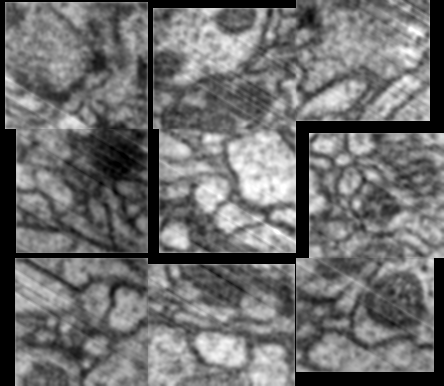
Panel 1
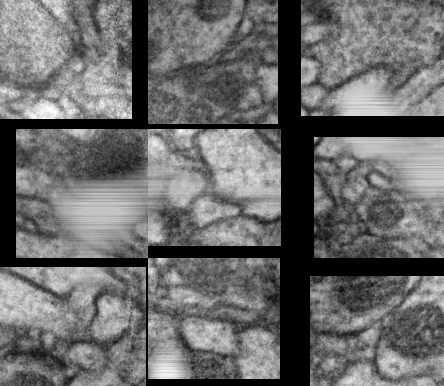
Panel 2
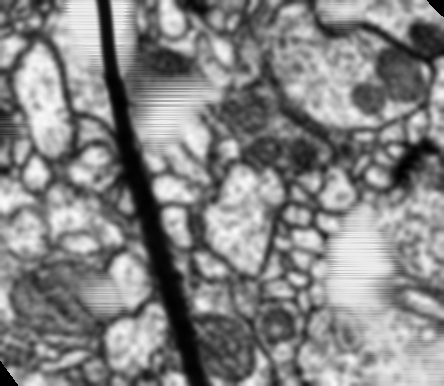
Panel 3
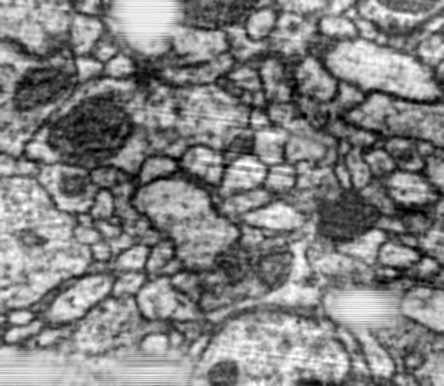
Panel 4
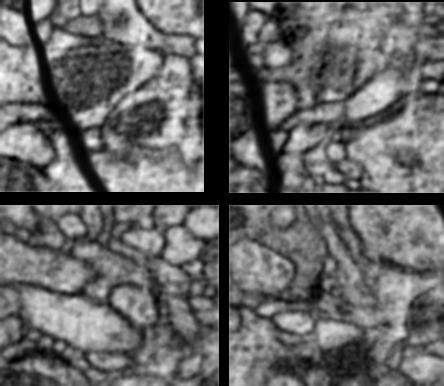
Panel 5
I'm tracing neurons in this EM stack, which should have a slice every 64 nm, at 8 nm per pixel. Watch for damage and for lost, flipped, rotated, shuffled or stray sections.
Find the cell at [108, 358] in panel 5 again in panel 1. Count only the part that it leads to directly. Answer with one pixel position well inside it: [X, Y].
[98, 346]

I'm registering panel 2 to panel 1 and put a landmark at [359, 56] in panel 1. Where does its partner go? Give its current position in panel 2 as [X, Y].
[377, 52]

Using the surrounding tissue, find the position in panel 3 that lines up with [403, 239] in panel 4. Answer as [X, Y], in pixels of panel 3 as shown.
[153, 18]

